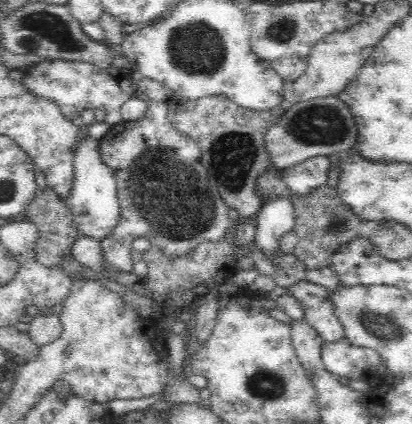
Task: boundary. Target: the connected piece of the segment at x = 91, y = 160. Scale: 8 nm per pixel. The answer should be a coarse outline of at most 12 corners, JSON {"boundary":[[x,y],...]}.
{"boundary":[[98,140],[76,146],[67,201],[78,232],[103,241],[121,220]]}

